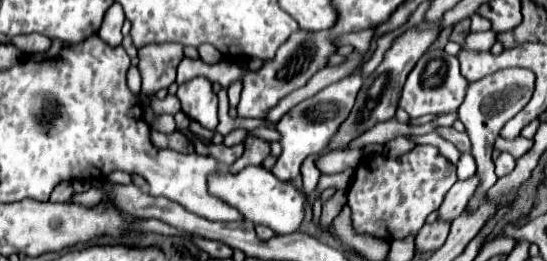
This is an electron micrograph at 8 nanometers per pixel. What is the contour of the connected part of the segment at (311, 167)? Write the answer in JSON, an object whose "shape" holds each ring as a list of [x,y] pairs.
{"shape":[[[313,155],[313,157],[309,157],[303,165],[301,165],[301,175],[303,175],[303,187],[305,187],[305,191],[307,193],[311,193],[313,189],[315,189],[315,185],[317,185],[317,179],[319,179],[319,169],[315,167],[315,157],[317,155]]]}

